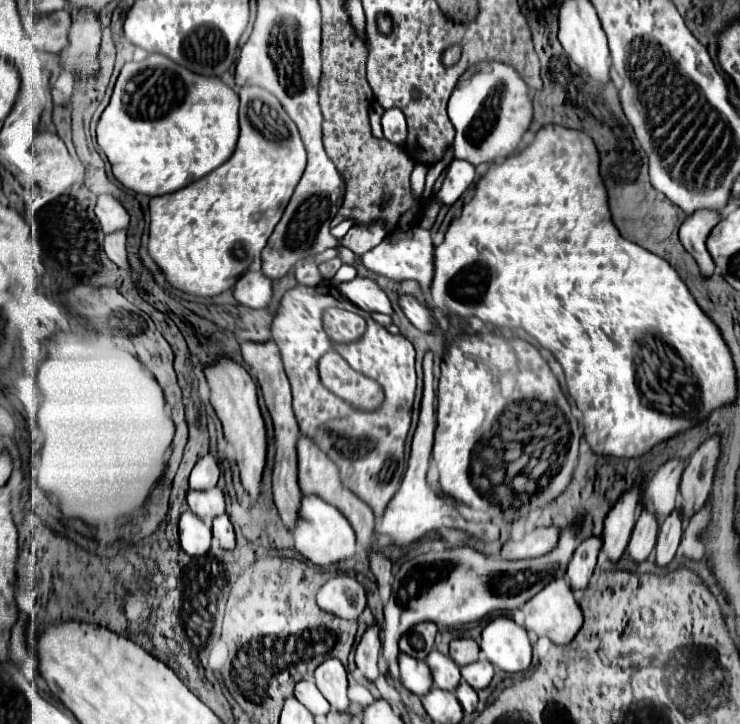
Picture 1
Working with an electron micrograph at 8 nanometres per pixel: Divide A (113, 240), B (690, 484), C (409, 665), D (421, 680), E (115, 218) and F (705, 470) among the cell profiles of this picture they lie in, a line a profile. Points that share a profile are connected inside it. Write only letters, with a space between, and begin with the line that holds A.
A
B F
C D
E

